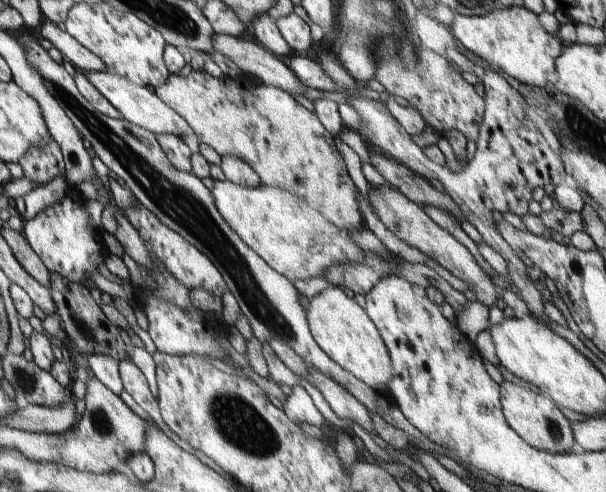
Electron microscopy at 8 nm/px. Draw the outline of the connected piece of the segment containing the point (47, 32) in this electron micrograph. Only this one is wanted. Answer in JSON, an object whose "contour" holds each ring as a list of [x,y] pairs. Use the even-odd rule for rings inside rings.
{"contour":[[[44,21],[40,35],[44,37],[46,45],[54,45],[60,55],[64,57],[64,61],[68,61],[76,71],[96,71],[96,73],[106,73],[106,63],[96,57],[92,51],[88,51],[86,47],[82,47],[74,37],[68,35],[68,31],[58,31],[58,27],[54,23]]]}

